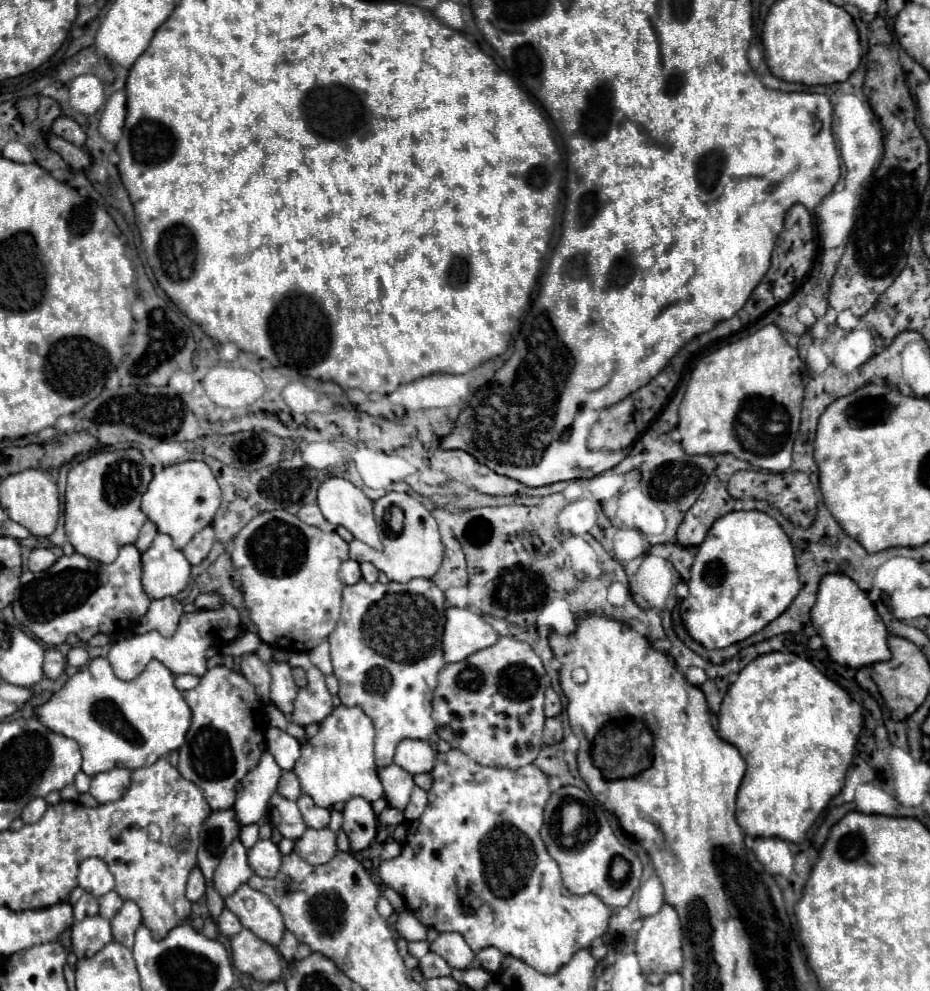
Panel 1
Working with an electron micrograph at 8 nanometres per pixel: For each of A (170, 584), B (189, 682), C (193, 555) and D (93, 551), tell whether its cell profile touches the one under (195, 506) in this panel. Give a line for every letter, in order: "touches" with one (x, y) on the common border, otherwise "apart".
A: touches (171, 539)
B: apart
C: touches (194, 535)
D: touches (141, 498)

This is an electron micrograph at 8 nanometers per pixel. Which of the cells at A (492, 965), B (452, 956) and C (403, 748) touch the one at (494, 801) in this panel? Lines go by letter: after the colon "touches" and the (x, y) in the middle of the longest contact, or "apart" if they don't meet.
A: touches (493, 947)
B: touches (463, 938)
C: touches (434, 762)

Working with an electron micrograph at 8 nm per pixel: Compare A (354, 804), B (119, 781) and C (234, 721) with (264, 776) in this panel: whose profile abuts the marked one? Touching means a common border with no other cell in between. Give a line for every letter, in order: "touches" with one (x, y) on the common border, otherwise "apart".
A: apart
B: apart
C: touches (243, 778)

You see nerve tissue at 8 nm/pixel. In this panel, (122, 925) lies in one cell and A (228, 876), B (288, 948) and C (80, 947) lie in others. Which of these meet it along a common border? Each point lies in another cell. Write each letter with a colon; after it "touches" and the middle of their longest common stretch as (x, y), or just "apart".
A: apart
B: apart
C: touches (111, 929)

